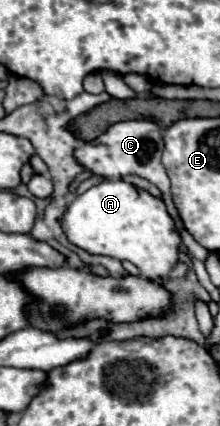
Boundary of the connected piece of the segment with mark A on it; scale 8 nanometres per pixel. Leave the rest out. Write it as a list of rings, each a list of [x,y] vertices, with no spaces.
[[[108,180],[76,196],[62,216],[62,228],[74,246],[90,254],[130,260],[150,280],[166,278],[178,264],[182,238],[164,200],[124,180]]]

